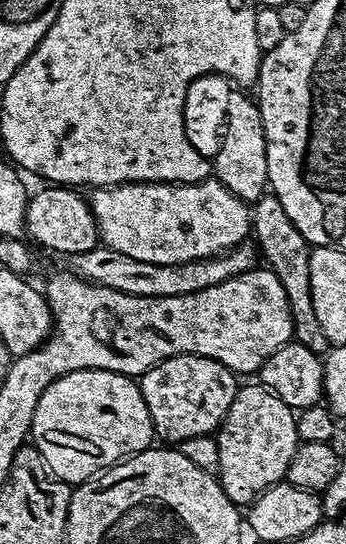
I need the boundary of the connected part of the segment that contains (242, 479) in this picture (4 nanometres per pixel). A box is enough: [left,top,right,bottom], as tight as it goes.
[216,383,300,507]

